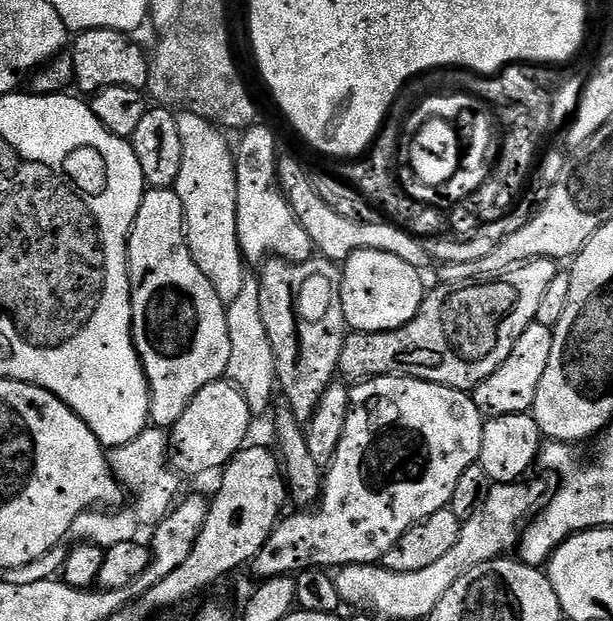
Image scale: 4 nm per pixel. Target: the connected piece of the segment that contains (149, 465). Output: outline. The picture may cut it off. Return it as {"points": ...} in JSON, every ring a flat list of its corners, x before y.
{"points":[[154,426,144,428,137,438,133,438,133,442,125,442,125,446,110,449,107,452,107,464,124,489,130,495,131,492,135,495,133,511,139,525,147,530,155,529,167,517,176,499,175,491,179,488,180,477,169,467,168,433]]}

